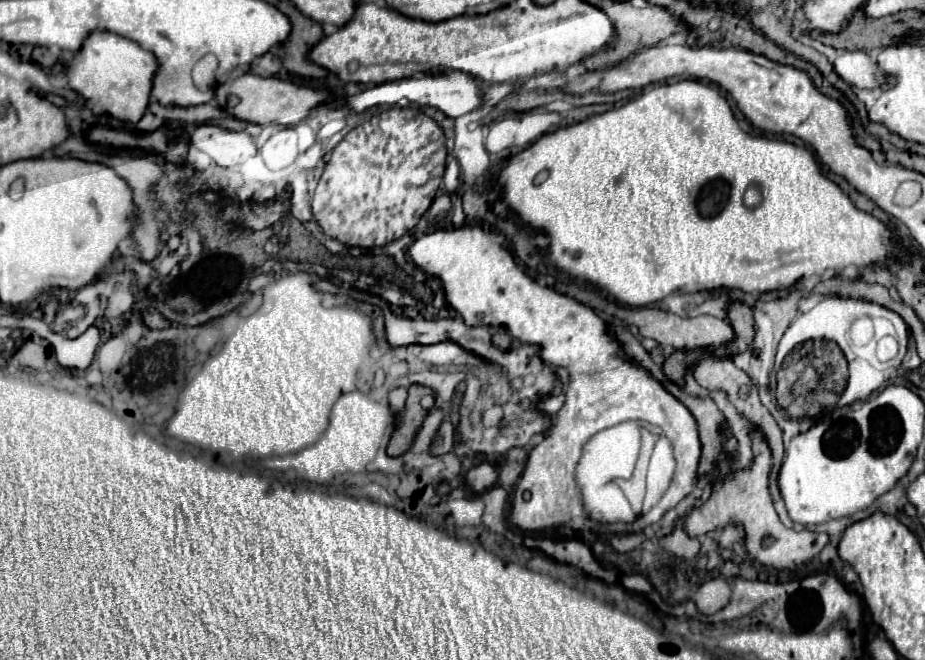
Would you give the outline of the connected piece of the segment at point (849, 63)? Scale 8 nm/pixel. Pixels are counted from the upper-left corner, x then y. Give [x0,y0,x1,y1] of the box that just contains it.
[835,51,879,89]

